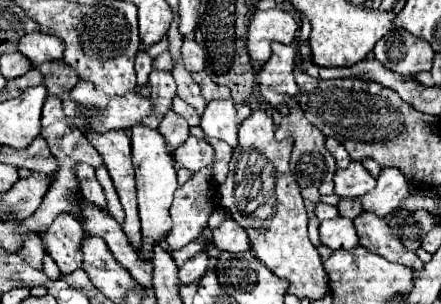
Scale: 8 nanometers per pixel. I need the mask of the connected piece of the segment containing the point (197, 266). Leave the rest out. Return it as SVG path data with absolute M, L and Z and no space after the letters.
M199 252L191 260L187 260L179 268L179 280L181 280L181 284L191 284L191 282L197 282L201 276L205 276L205 272L209 268L207 264L209 264L209 258L207 258L205 252Z

